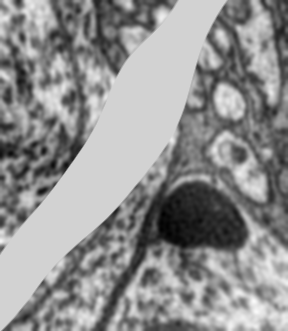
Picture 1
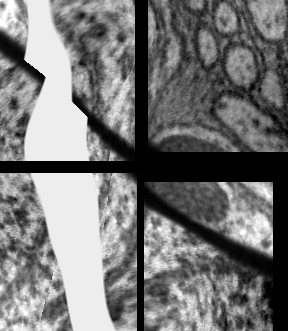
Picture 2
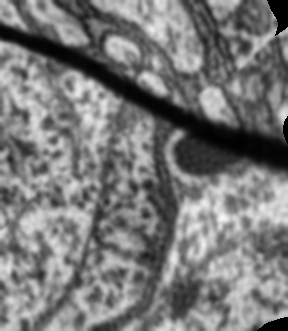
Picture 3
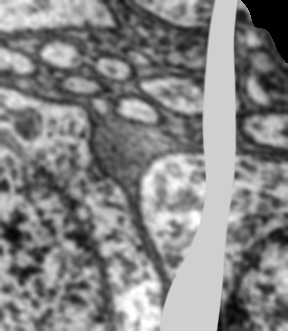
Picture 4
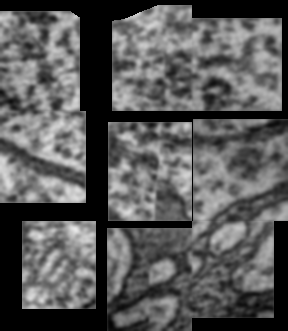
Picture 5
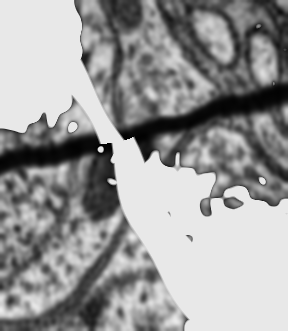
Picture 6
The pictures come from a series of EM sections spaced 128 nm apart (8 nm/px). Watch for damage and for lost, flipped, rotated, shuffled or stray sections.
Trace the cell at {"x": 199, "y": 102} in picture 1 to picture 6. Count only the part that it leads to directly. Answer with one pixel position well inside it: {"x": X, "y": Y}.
{"x": 275, "y": 143}

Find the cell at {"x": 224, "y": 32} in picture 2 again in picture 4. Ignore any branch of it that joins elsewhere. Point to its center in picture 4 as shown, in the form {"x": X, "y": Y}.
{"x": 117, "y": 69}

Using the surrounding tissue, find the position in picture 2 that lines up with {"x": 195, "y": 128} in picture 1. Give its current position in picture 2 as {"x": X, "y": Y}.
{"x": 187, "y": 72}

